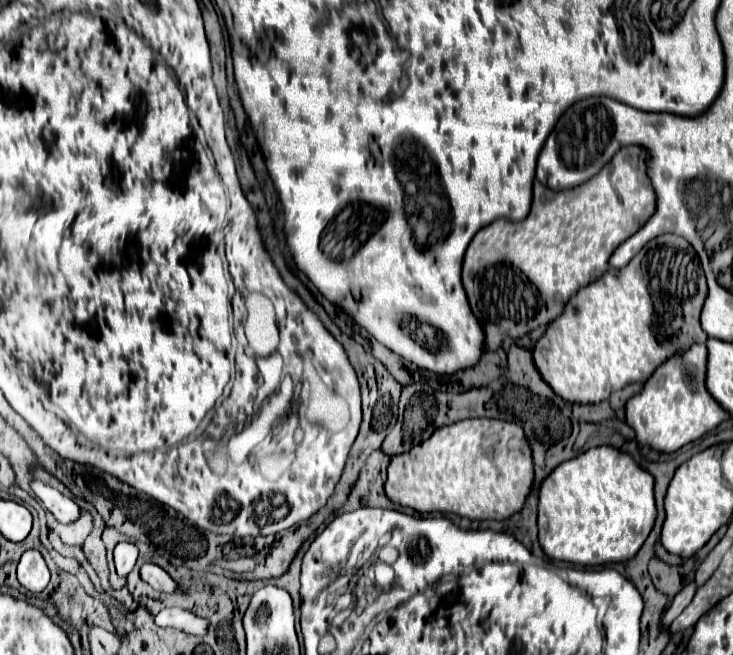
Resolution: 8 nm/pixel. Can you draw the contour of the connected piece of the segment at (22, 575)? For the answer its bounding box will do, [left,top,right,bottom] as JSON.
[18,550,50,594]

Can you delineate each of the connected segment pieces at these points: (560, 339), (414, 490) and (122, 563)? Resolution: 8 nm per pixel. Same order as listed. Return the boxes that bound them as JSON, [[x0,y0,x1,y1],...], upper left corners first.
[[532,234,708,404],[384,418,532,520],[114,542,138,576]]

